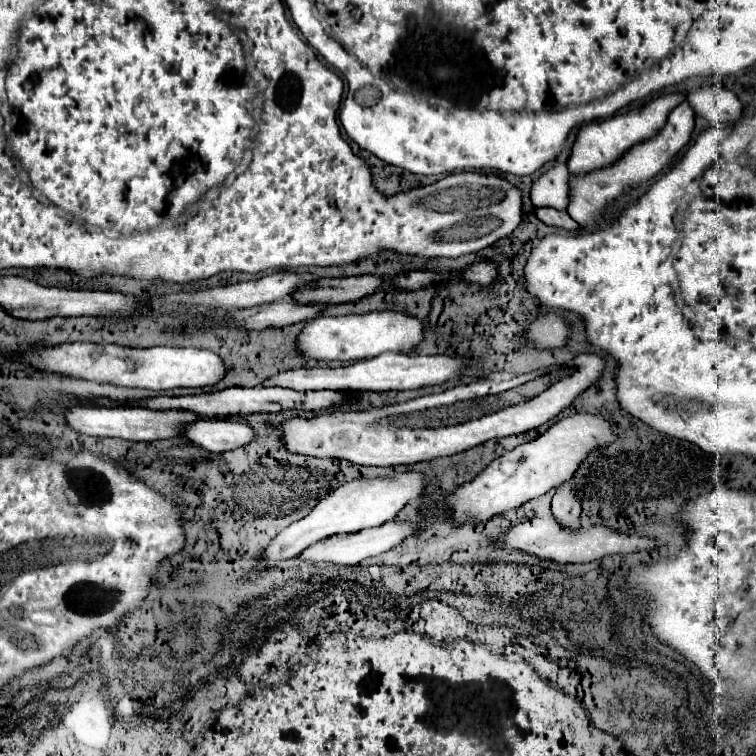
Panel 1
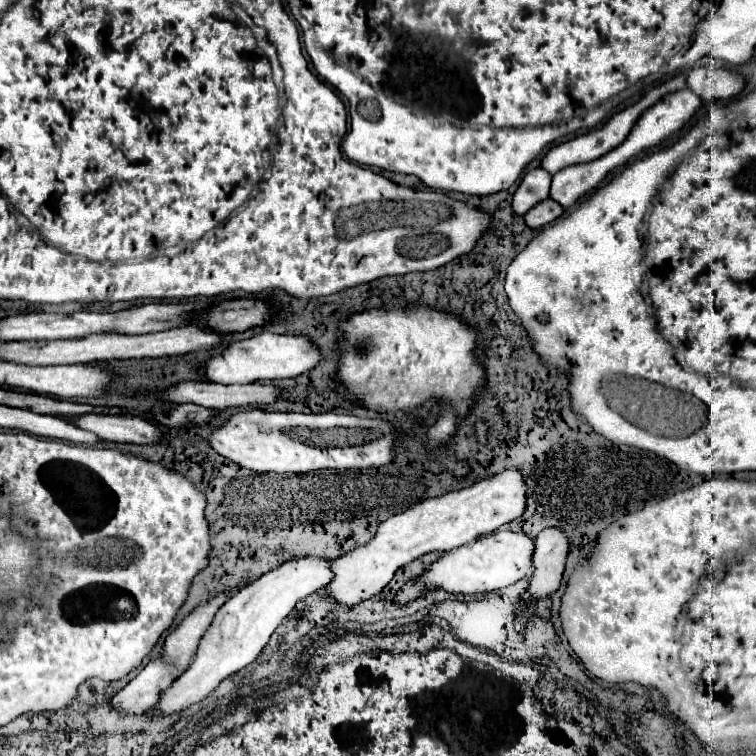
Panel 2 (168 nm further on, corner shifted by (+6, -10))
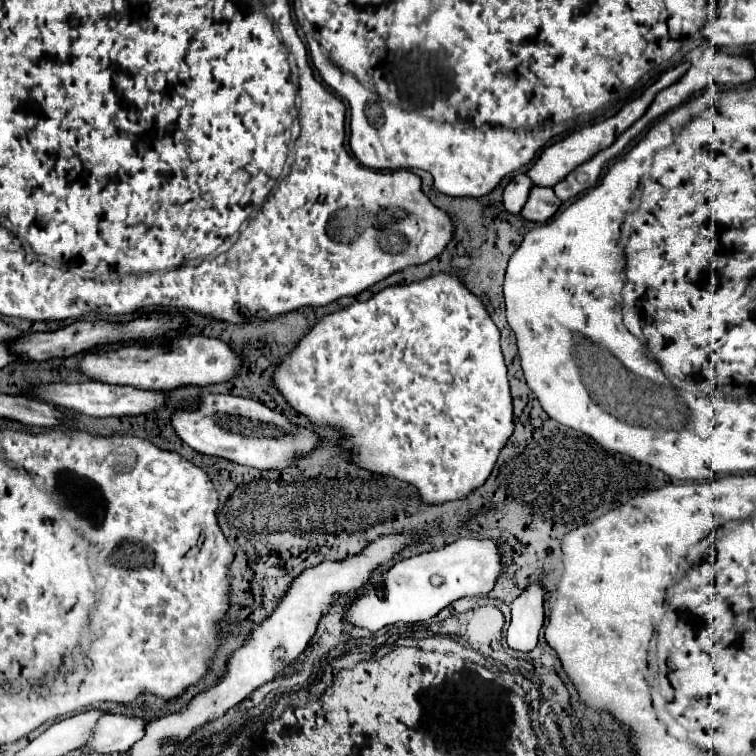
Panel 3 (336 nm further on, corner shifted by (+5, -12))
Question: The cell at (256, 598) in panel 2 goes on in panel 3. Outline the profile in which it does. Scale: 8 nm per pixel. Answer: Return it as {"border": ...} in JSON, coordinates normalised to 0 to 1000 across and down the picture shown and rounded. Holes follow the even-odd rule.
{"border":[[[155,944],[155,947],[136,947],[126,960],[126,995],[131,997],[152,997],[165,995],[176,981],[189,974],[189,963],[197,958],[194,950],[173,947],[173,944]]]}

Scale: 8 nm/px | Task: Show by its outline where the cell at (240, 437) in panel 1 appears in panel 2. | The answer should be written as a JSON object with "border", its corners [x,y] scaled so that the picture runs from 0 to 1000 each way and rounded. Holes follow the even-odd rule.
{"border":[[[114,548],[108,553],[95,553],[95,561],[130,574],[140,585],[167,585],[167,587],[209,587],[217,574],[204,561],[183,550],[132,550]]]}

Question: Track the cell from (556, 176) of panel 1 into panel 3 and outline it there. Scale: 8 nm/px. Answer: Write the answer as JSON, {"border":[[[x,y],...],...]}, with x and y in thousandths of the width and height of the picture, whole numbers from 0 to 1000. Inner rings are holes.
{"border":[[[684,230],[676,235],[676,241],[665,249],[665,272],[676,283],[687,283],[692,270],[697,267],[700,251],[705,241],[694,230]]]}

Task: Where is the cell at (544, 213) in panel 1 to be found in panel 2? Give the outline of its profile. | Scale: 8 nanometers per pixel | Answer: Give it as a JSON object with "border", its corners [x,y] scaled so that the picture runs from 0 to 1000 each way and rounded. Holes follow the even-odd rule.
{"border":[[[725,262],[722,267],[714,267],[709,270],[704,278],[698,278],[693,283],[693,291],[698,296],[698,302],[720,302],[730,294],[735,294],[741,286],[743,286],[743,272],[738,272],[738,267],[733,267],[730,262]]]}

